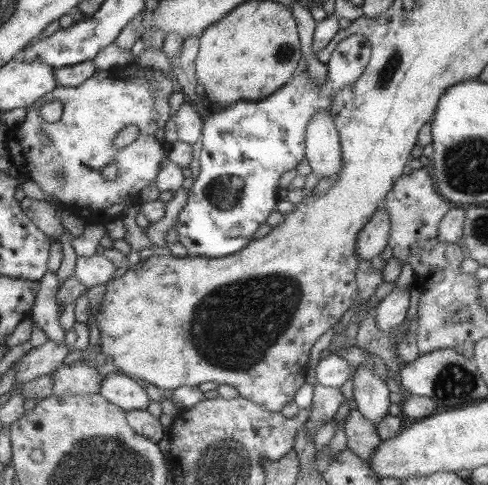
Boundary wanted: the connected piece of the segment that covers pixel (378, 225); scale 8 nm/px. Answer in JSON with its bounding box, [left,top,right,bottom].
[356,205,390,261]

